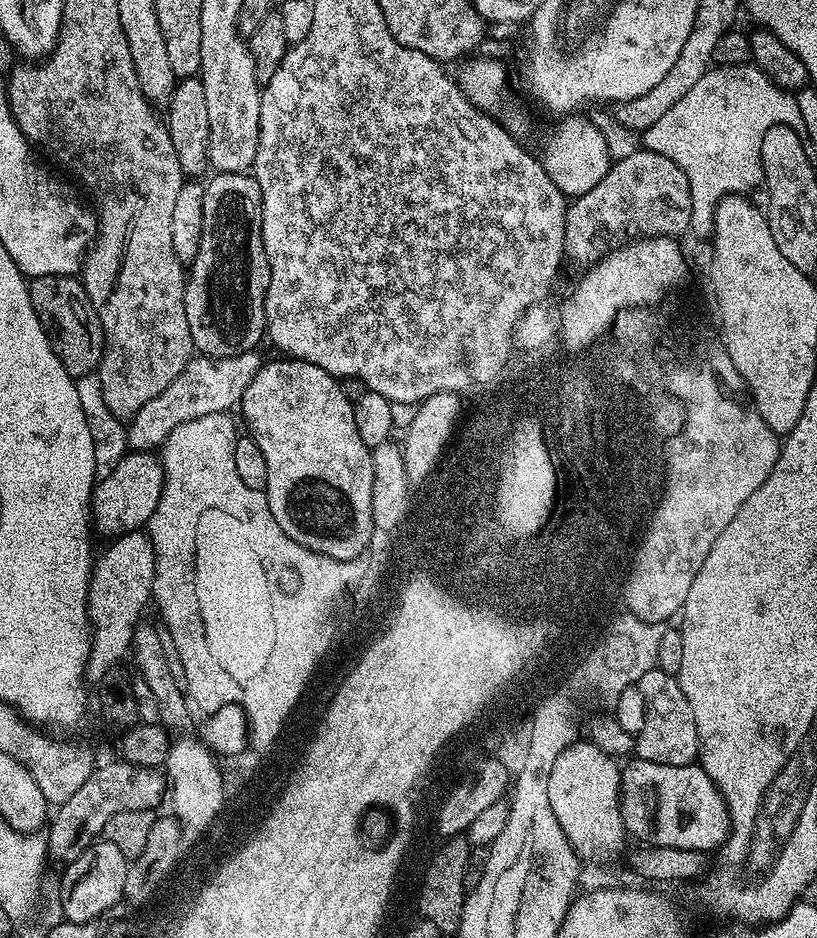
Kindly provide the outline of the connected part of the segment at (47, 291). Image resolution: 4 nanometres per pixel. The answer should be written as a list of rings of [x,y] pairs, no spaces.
[[[37,276],[28,285],[30,302],[38,314],[38,322],[44,327],[50,346],[54,354],[62,362],[64,369],[74,378],[88,376],[100,367],[100,360],[104,357],[104,331],[100,329],[100,319],[86,294],[83,283],[76,276]]]

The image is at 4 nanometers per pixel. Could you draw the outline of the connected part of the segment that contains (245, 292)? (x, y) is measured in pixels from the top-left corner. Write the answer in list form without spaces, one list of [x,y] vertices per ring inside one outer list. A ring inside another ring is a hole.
[[[216,172],[212,181],[204,184],[204,225],[202,242],[194,259],[184,286],[186,322],[190,326],[192,347],[201,356],[217,360],[251,352],[256,343],[266,336],[266,325],[261,309],[252,308],[252,280],[248,277],[248,252],[263,253],[262,242],[262,194],[255,175],[248,172]]]

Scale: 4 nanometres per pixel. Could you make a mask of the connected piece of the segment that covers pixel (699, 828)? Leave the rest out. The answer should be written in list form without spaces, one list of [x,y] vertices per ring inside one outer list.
[[[632,758],[627,761],[628,765],[623,765],[620,773],[620,813],[624,819],[624,831],[629,837],[637,836],[640,842],[651,846],[674,846],[678,850],[698,850],[709,854],[715,853],[720,845],[724,843],[730,831],[728,823],[728,807],[720,794],[720,789],[714,786],[714,782],[706,774],[706,770],[701,768],[699,763],[687,764],[686,766],[662,766],[662,762],[646,762],[639,758]]]

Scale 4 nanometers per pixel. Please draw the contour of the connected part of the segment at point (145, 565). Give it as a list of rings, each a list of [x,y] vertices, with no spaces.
[[[147,531],[125,532],[115,537],[104,553],[95,557],[92,582],[88,585],[88,619],[92,631],[92,650],[88,655],[89,679],[103,681],[110,669],[117,667],[131,649],[133,630],[141,619],[144,603],[149,603],[156,573],[156,555]]]

